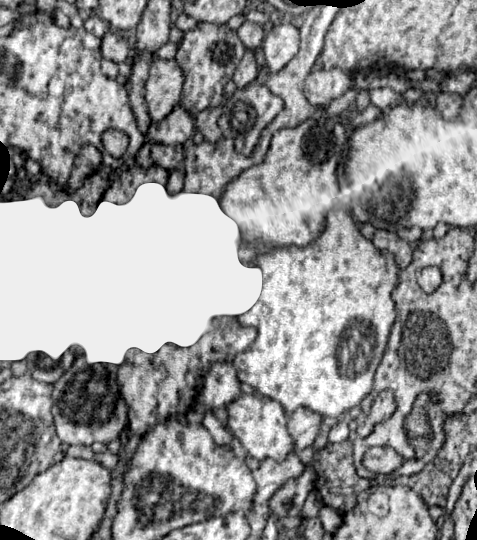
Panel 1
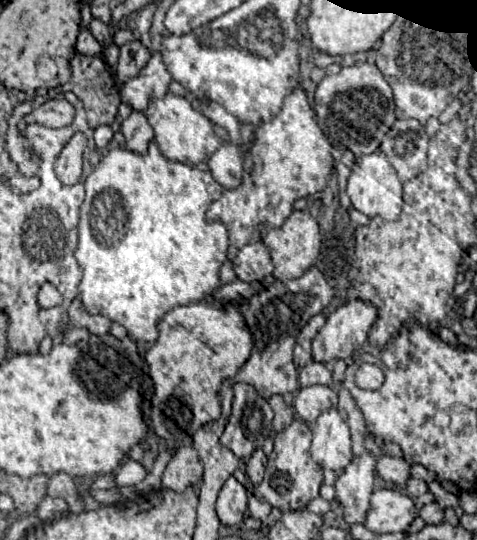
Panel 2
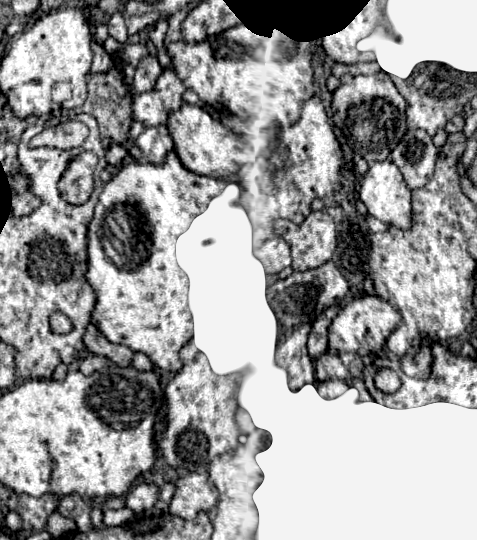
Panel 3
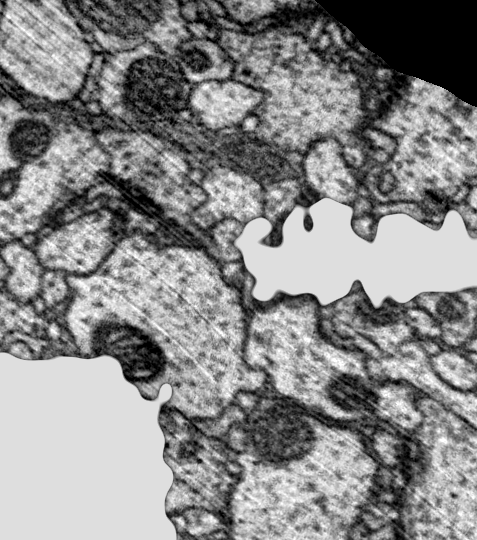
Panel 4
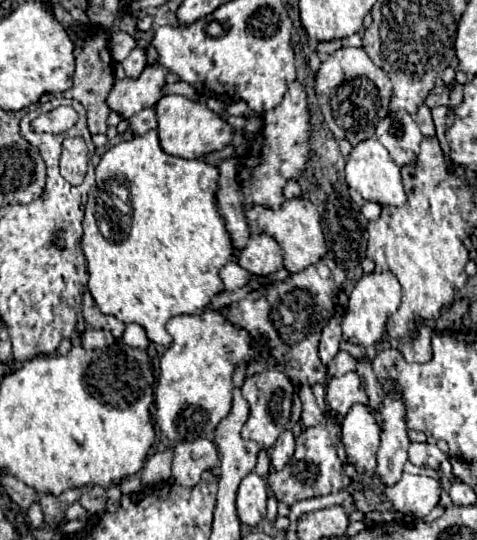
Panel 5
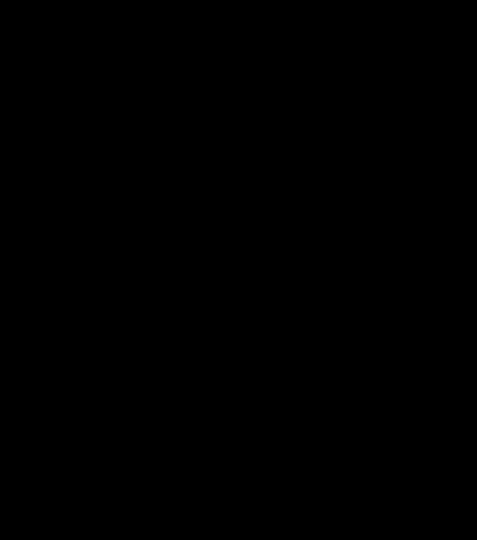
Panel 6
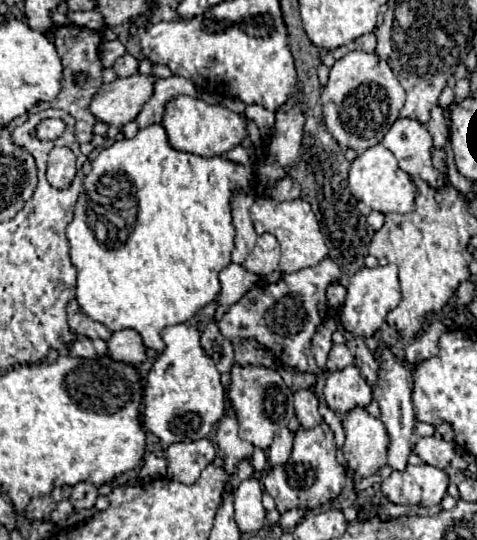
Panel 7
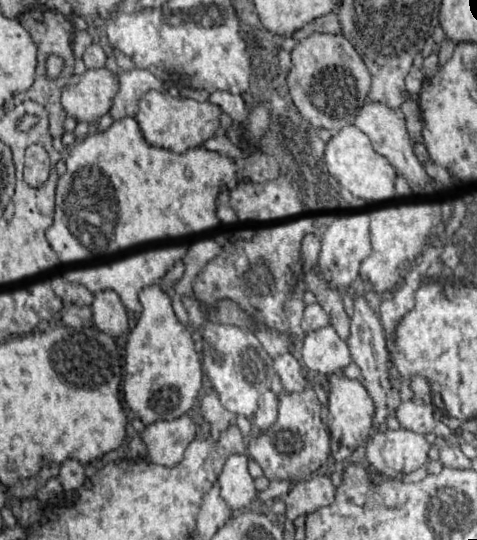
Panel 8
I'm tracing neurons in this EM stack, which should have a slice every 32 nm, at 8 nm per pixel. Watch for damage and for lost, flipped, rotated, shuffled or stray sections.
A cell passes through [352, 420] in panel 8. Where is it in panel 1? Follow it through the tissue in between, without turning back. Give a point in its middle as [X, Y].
[164, 82]

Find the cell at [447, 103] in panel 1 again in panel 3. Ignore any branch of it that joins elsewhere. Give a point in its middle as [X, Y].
[73, 508]

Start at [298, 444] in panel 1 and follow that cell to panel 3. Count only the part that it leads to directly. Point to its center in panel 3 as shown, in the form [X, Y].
[156, 141]

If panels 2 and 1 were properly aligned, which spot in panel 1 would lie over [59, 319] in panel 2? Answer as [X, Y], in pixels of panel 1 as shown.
[421, 254]

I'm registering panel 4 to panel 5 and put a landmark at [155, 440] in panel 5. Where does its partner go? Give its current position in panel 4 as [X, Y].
[356, 433]

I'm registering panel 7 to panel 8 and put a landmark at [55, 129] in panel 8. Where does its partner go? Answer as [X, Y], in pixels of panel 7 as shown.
[80, 135]

